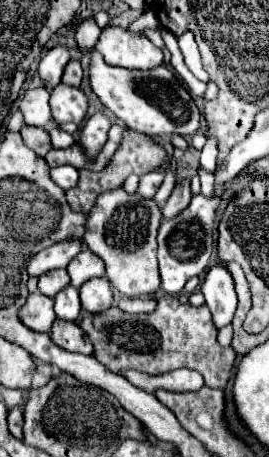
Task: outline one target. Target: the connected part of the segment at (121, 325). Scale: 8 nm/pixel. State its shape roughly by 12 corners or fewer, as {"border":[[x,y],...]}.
{"border":[[206,304],[82,318],[96,360],[150,376],[192,368],[224,388],[236,352]]}

